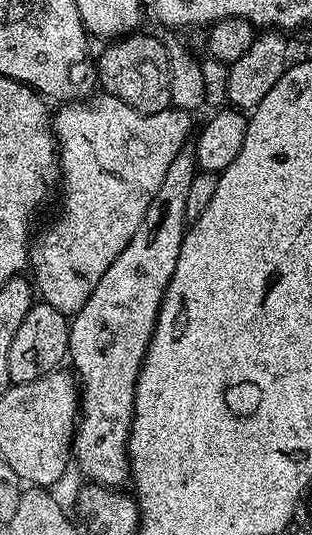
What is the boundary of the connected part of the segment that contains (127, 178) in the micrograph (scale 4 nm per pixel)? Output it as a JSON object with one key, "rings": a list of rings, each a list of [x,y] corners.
{"rings":[[[107,94],[64,102],[57,108],[60,109],[54,112],[54,135],[58,145],[58,176],[64,179],[64,212],[57,214],[53,224],[45,226],[37,240],[35,237],[31,241],[30,268],[36,271],[34,288],[39,299],[54,306],[54,310],[74,314],[86,306],[102,274],[106,274],[114,258],[126,250],[126,242],[134,238],[134,230],[142,226],[142,218],[146,218],[146,210],[150,210],[150,202],[154,202],[154,194],[158,194],[158,186],[166,179],[170,162],[185,151],[187,144],[184,143],[188,135],[189,140],[193,135],[193,117],[171,106],[147,116],[123,104],[117,96]]]}

